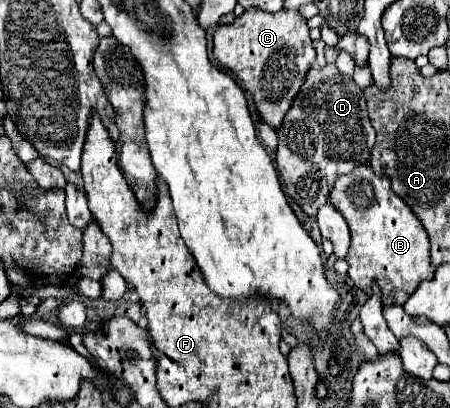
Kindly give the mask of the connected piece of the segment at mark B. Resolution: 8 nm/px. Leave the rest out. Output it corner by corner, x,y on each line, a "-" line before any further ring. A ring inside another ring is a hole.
358,166
336,180
330,192
330,204
342,212
352,232
352,244
346,256
350,264
348,276
368,296
372,294
372,282
376,282
382,290
384,306
402,306
422,280
434,278
428,234
424,234
424,228
406,202
392,192
388,178
376,176
370,166

